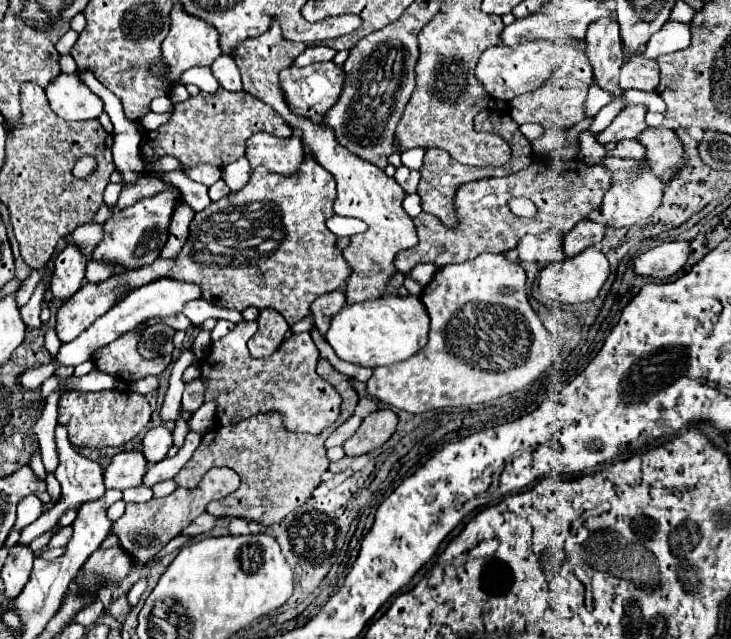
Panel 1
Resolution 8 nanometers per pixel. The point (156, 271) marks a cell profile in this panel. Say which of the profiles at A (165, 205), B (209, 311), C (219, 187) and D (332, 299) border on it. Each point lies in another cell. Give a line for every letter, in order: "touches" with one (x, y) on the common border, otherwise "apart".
A: touches (145, 265)
B: touches (221, 306)
C: touches (222, 196)
D: touches (321, 295)

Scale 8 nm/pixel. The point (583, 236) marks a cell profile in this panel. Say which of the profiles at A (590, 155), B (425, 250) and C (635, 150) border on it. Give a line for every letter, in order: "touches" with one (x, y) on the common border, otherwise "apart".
A: apart
B: touches (573, 227)
C: apart

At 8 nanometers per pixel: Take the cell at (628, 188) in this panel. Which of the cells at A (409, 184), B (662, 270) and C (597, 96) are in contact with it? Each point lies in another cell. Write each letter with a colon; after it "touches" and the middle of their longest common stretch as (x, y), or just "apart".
A: apart
B: apart
C: apart

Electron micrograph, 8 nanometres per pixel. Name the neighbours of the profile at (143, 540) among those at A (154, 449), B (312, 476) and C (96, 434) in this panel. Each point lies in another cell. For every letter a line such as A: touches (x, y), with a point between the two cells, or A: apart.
A: apart
B: touches (203, 476)
C: apart

